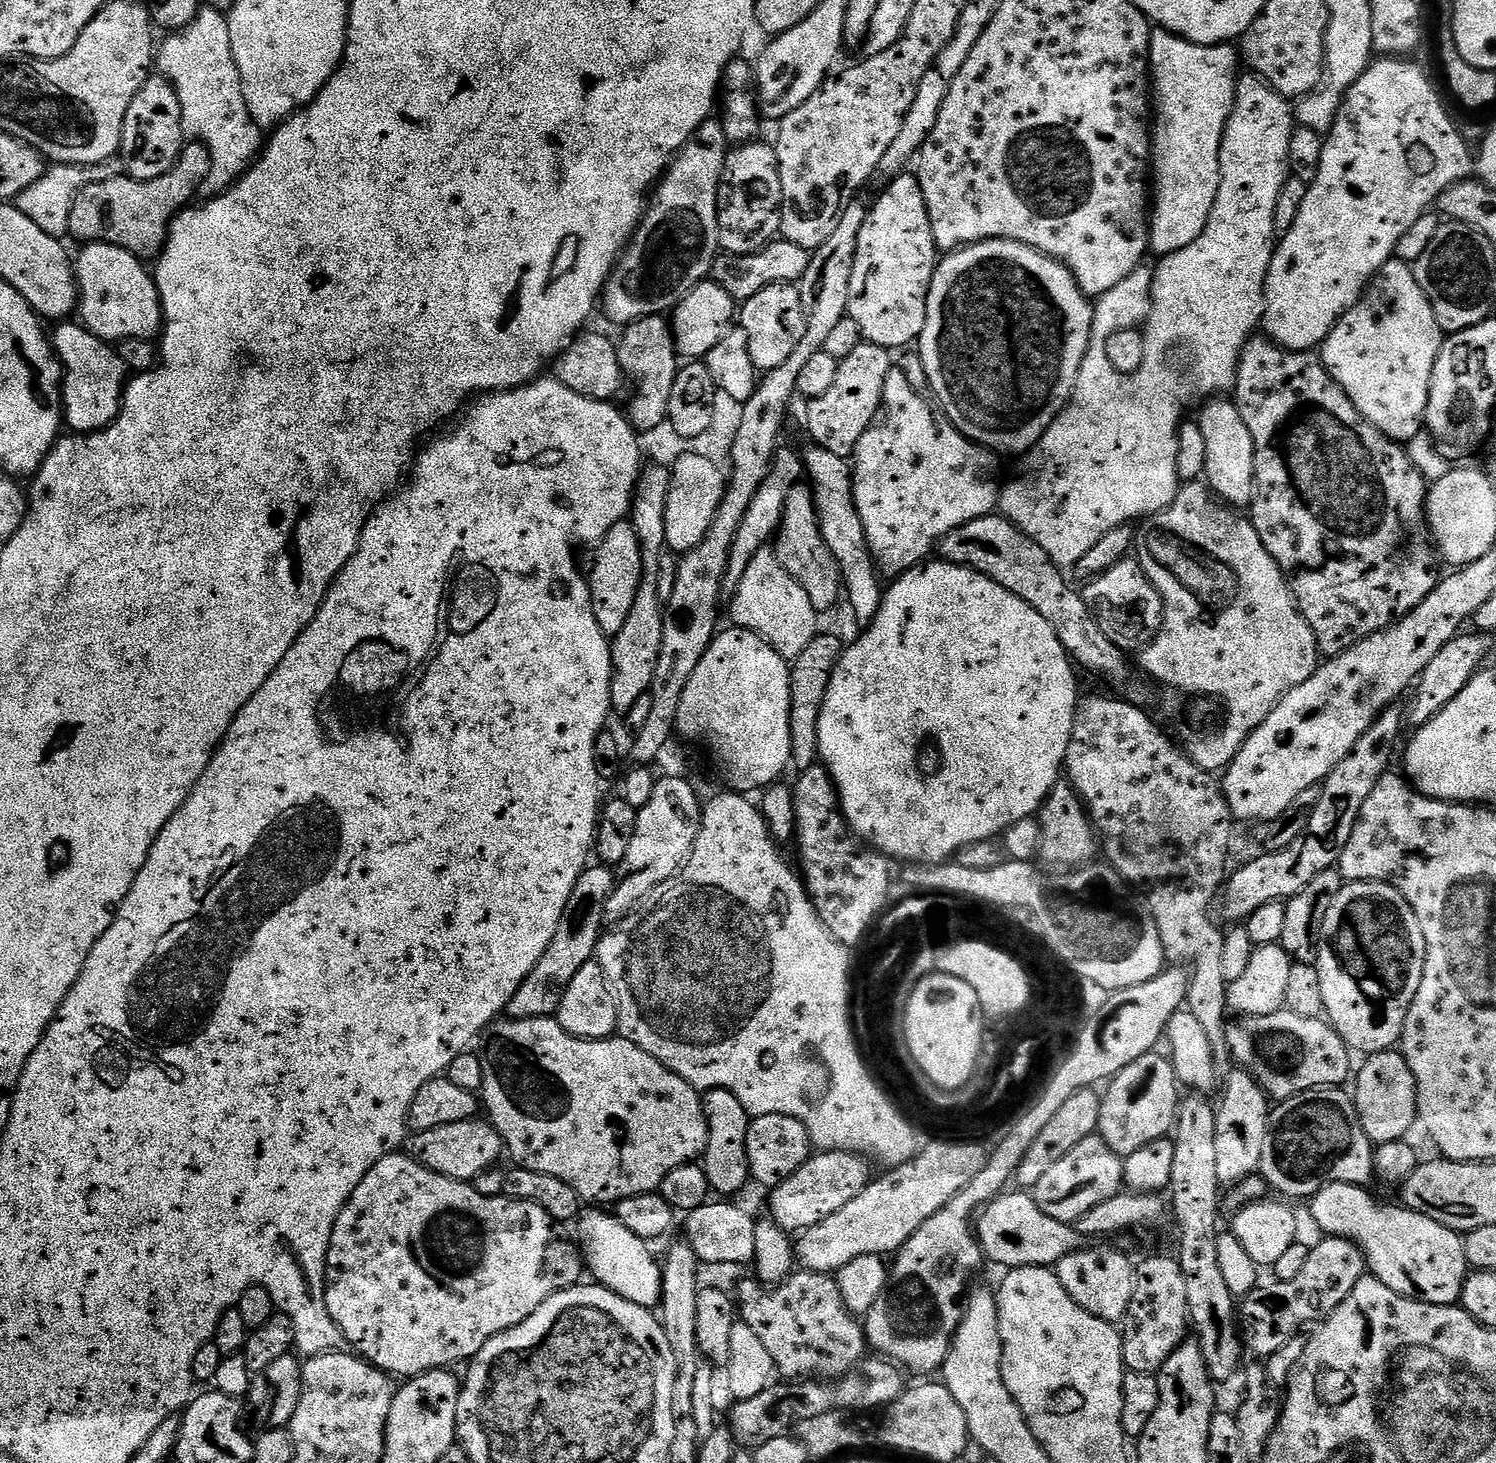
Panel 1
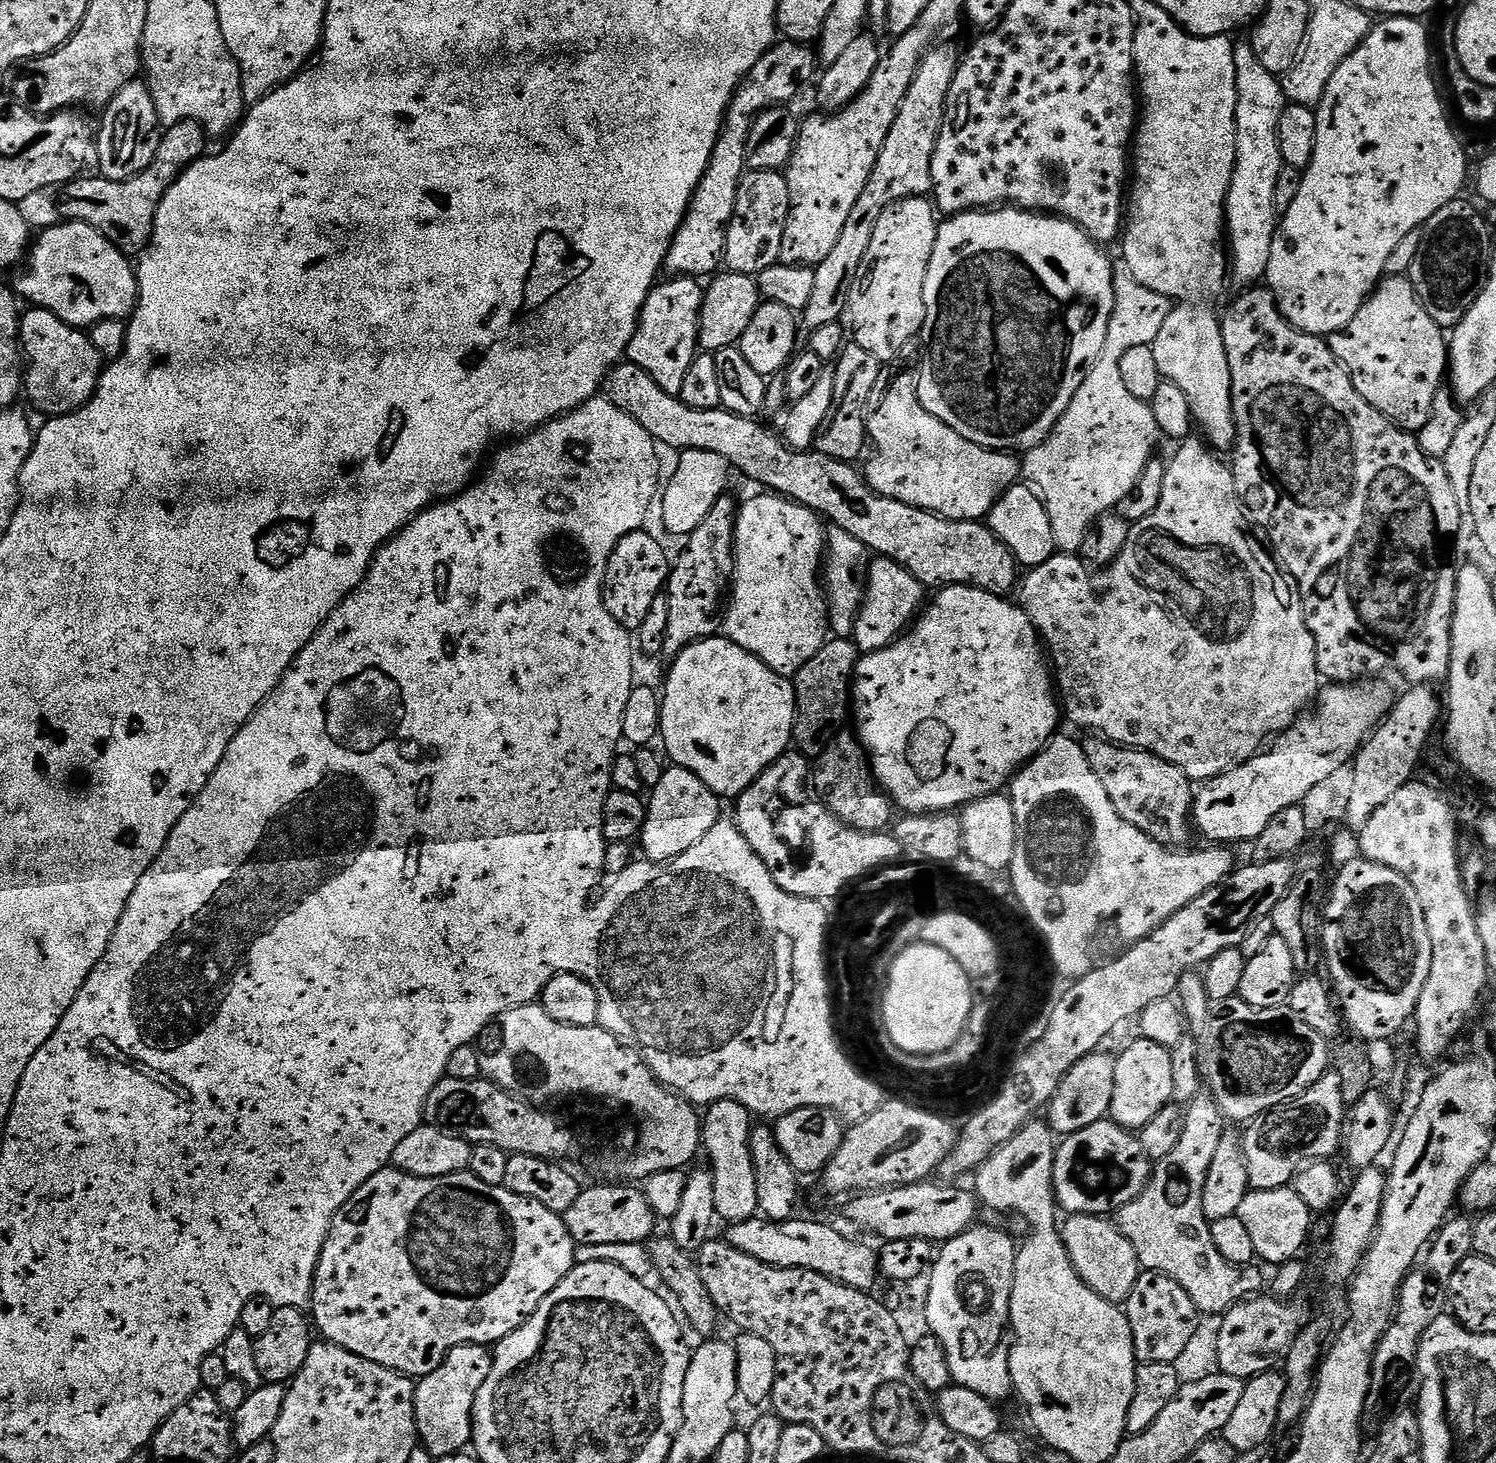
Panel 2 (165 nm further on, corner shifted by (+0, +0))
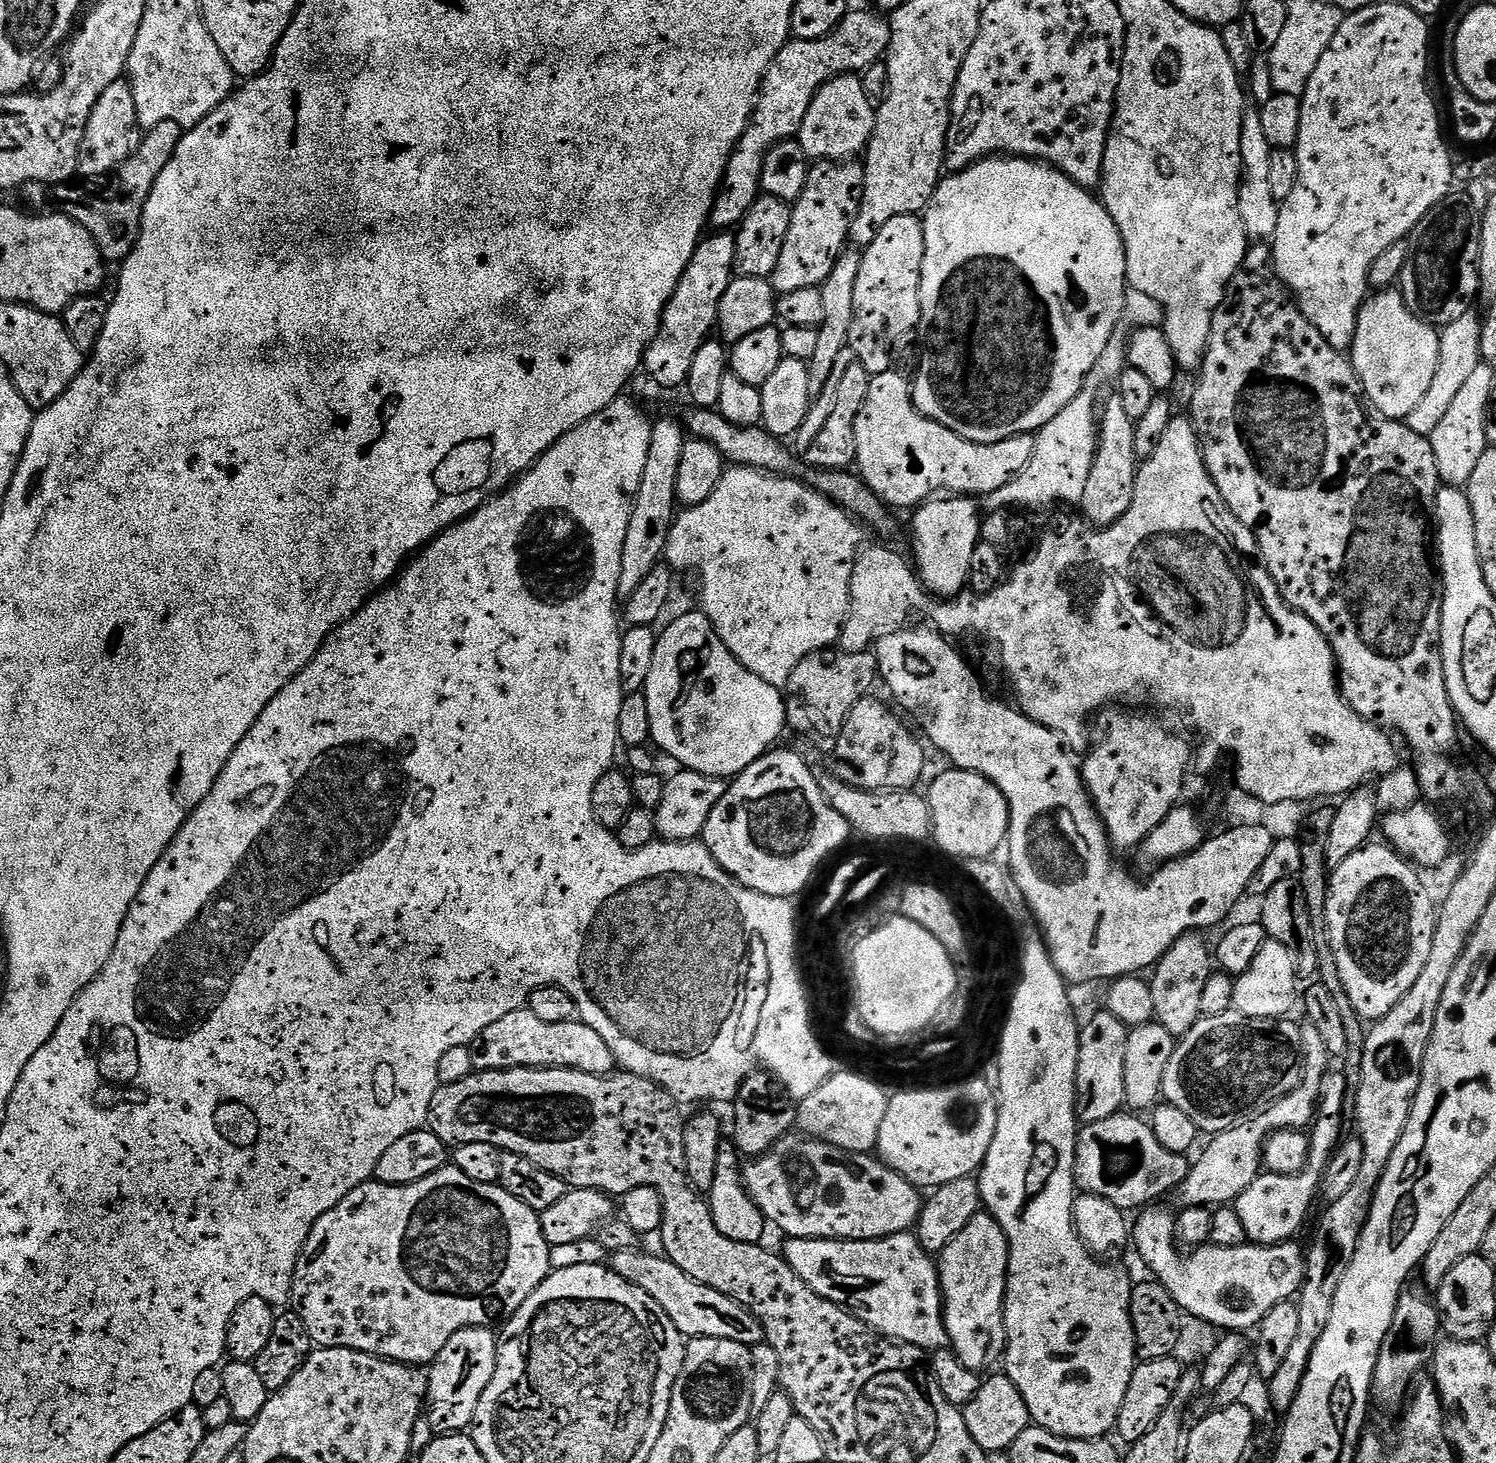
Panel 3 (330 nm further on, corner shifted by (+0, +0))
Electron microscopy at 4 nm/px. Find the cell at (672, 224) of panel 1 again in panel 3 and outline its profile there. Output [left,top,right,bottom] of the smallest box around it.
[711,11,892,230]

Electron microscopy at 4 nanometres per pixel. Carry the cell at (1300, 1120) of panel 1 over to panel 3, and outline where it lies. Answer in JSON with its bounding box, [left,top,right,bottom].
[1178,1026,1330,1208]

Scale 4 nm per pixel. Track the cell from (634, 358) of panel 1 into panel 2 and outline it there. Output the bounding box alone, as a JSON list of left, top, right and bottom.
[627,276,705,396]

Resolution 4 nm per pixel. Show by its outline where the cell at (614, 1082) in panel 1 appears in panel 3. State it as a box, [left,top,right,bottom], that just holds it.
[472,1007,617,1076]

